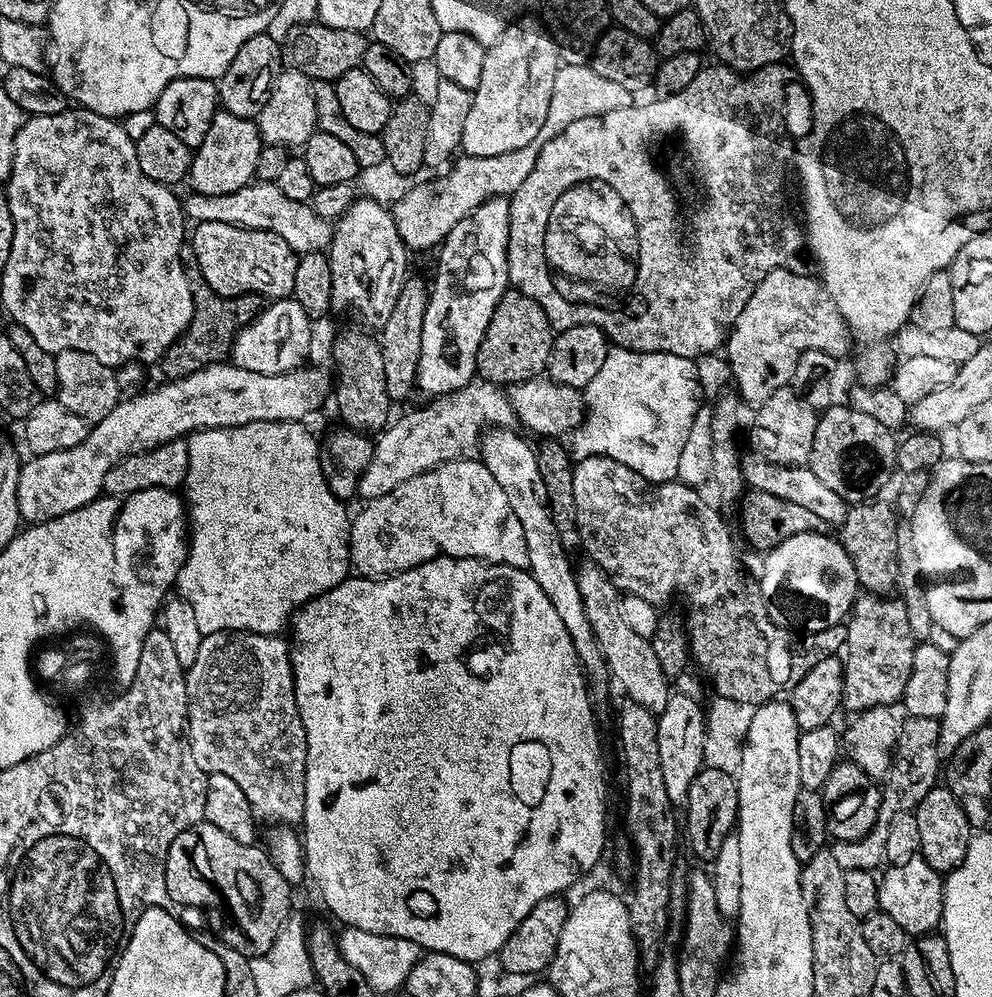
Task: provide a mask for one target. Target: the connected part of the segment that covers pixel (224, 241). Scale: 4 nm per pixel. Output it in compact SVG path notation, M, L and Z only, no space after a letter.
M199 222L191 229L190 243L206 282L223 296L241 296L256 292L265 298L293 295L298 254L283 238L273 232L239 228L226 222Z

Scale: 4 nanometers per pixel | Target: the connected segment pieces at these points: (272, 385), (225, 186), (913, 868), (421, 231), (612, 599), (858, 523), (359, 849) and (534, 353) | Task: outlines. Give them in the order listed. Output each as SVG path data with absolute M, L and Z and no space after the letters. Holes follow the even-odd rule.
M231 362L211 364L194 374L169 380L163 385L134 398L123 399L106 418L97 421L86 438L69 450L51 451L48 454L29 457L20 468L18 478L18 506L21 519L27 523L44 523L52 517L60 517L70 510L80 509L103 493L106 474L118 462L134 454L148 452L167 441L204 431L206 429L233 428L248 425L252 421L305 421L308 415L318 411L331 397L334 378L331 371L318 366L305 365L282 375L266 375L242 370Z
M217 110L212 119L212 127L206 138L202 138L202 146L195 149L190 173L191 191L200 192L204 196L230 194L253 183L262 147L260 129L252 120Z
M919 854L911 856L901 864L885 867L883 872L879 877L879 911L890 914L890 918L894 918L894 922L898 922L898 926L902 926L902 930L906 930L909 937L935 933L941 927L944 918L945 877L936 872L934 866L927 864Z
M561 63L554 74L553 93L550 96L549 113L546 114L546 120L542 122L542 128L538 132L538 136L534 138L528 146L516 149L513 152L498 154L496 157L472 157L463 155L451 165L452 170L441 180L439 188L436 185L420 186L413 185L404 197L393 205L392 213L398 226L399 236L404 242L406 248L411 251L424 250L433 246L437 247L443 243L450 230L454 228L462 220L468 216L486 200L491 200L494 196L511 197L513 192L518 190L518 186L522 186L522 182L526 182L526 178L530 178L534 174L536 159L540 156L542 146L546 142L550 142L550 138L554 138L562 130L566 130L566 126L570 126L570 122L578 122L578 118L586 118L587 116L601 116L610 110L618 110L625 106L631 105L633 93L629 89L624 88L618 82L610 82L610 78L602 78L602 74L598 74L587 63L580 65L568 65Z
M584 562L581 568L579 565L575 573L586 618L590 618L594 626L594 634L602 646L602 654L608 663L611 679L616 679L624 687L623 695L627 699L638 702L640 706L646 706L646 710L651 712L664 712L670 695L670 681L658 666L651 639L639 637L619 620L618 589L612 577L591 562Z
M878 498L851 505L838 530L838 539L854 562L859 587L871 595L887 595L897 587L898 583L896 530L899 517L883 500Z
M439 556L437 560L431 560L425 564L419 564L405 572L398 572L394 576L383 578L369 578L359 574L351 578L345 578L338 586L334 586L328 592L322 593L308 604L296 609L290 620L290 651L292 654L292 673L294 674L294 690L296 691L296 705L298 714L302 718L302 726L306 730L306 806L304 807L304 848L300 840L295 836L293 829L288 826L272 826L268 832L268 844L266 851L272 857L274 866L278 866L278 874L286 878L286 882L293 886L299 886L304 880L304 860L308 863L308 872L312 875L314 883L320 887L320 896L324 904L337 916L341 925L366 930L370 934L382 934L394 938L406 938L410 942L419 944L421 949L430 952L450 954L454 958L462 958L469 962L484 960L487 956L495 957L500 947L507 942L510 934L542 902L551 896L560 896L579 878L583 872L588 872L600 860L604 852L604 760L600 757L600 740L596 737L596 720L592 717L592 704L588 701L589 685L581 669L579 660L576 659L576 651L570 642L570 634L566 634L566 626L562 626L562 618L558 618L554 606L550 606L550 598L542 594L542 586L532 577L532 573L515 568L509 564L490 564L482 560L462 560L455 556ZM509 604L512 607L512 624L517 632L512 636L512 652L508 648L496 648L496 636L492 632L483 632L476 628L480 620L488 616L491 608L504 608ZM536 632L544 632L544 652L540 649L540 636Z
M515 290L505 291L480 343L476 359L479 379L501 386L511 386L539 377L548 367L553 339L554 329L542 306L538 306L538 302L534 302L534 298L526 294Z

